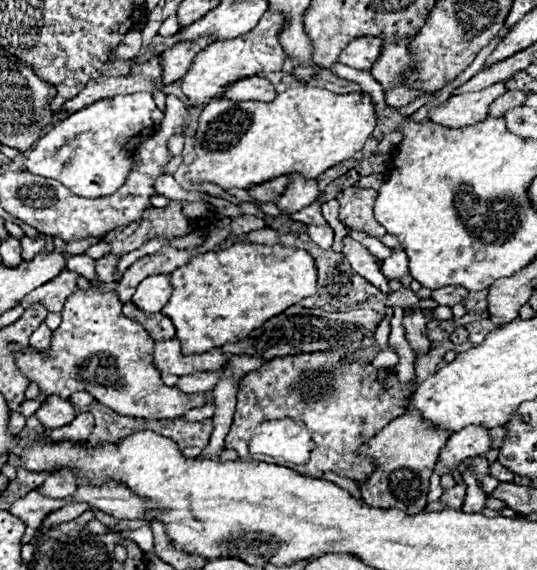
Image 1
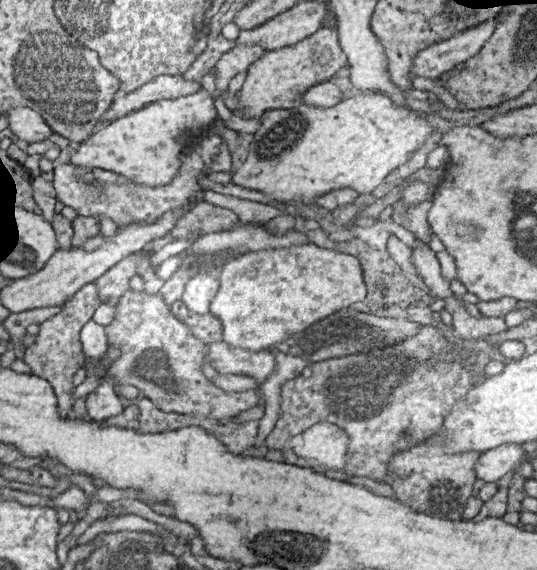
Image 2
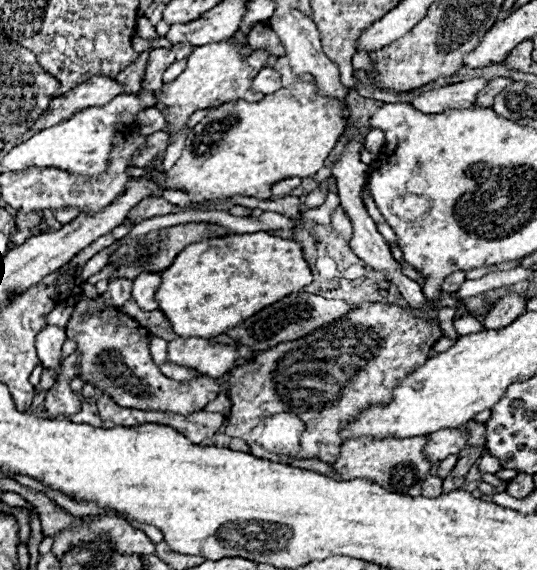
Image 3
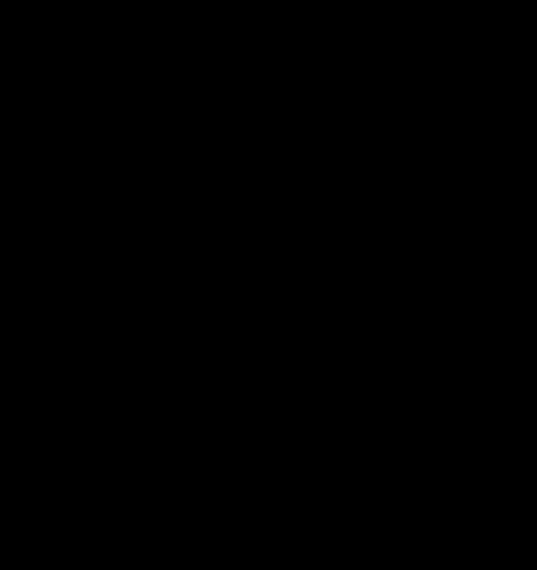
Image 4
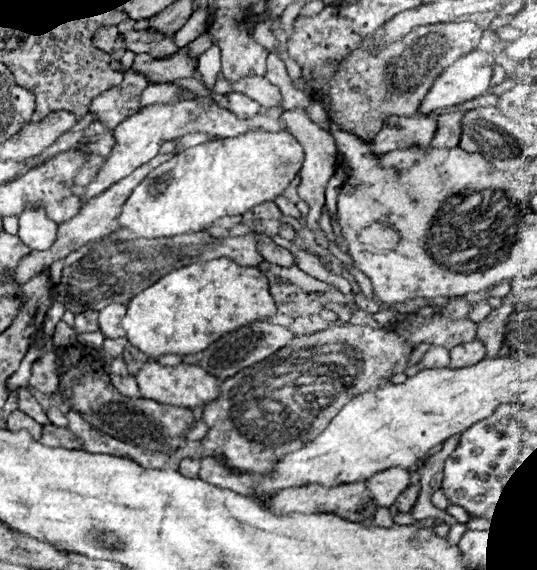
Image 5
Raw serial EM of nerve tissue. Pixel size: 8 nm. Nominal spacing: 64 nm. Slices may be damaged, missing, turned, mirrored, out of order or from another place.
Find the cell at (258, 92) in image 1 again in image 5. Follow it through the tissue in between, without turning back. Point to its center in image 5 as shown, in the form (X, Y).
(241, 105)

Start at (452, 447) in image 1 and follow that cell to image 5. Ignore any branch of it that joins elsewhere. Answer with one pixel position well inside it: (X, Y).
(384, 487)

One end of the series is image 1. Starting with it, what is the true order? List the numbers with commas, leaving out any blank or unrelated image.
1, 2, 3, 5

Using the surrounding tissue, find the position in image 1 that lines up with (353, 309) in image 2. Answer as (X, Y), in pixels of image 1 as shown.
(302, 304)

